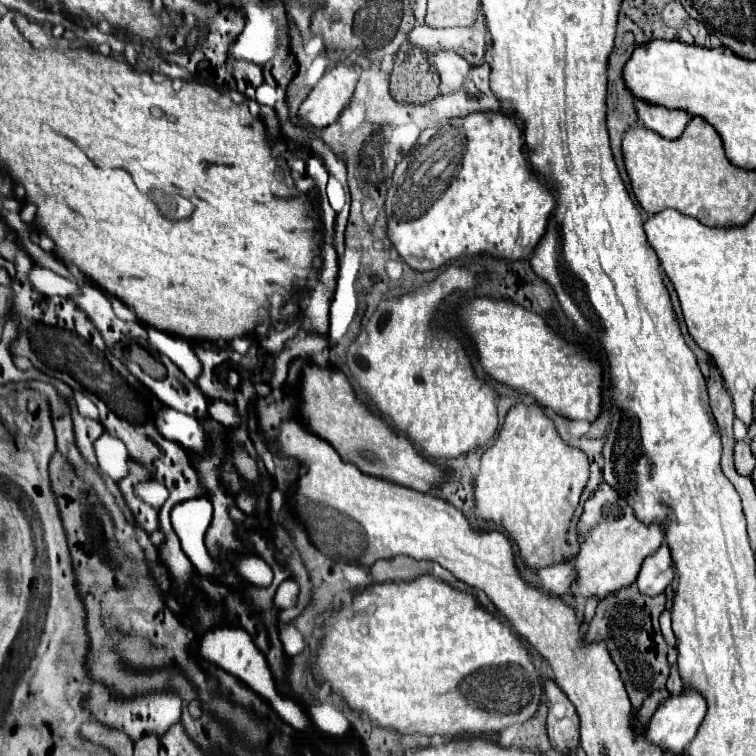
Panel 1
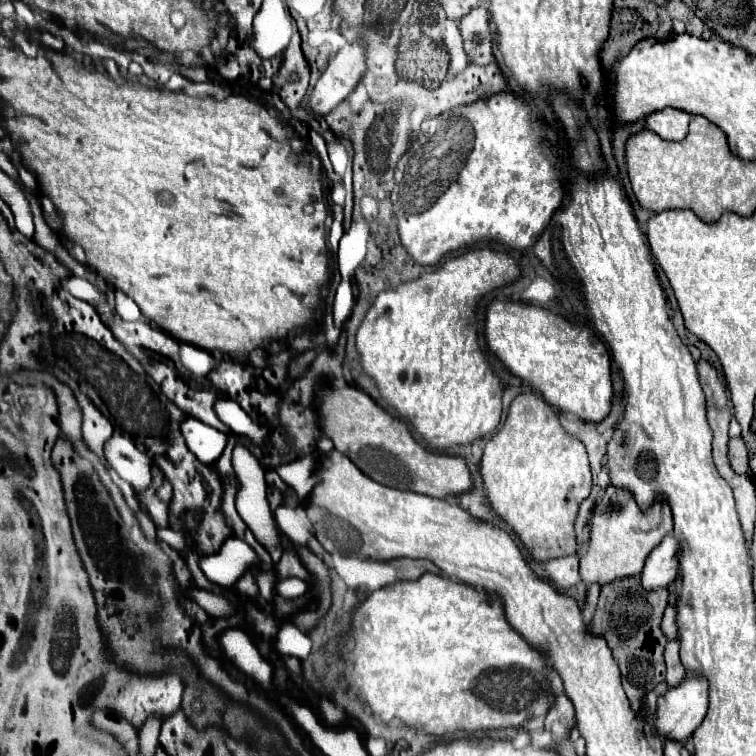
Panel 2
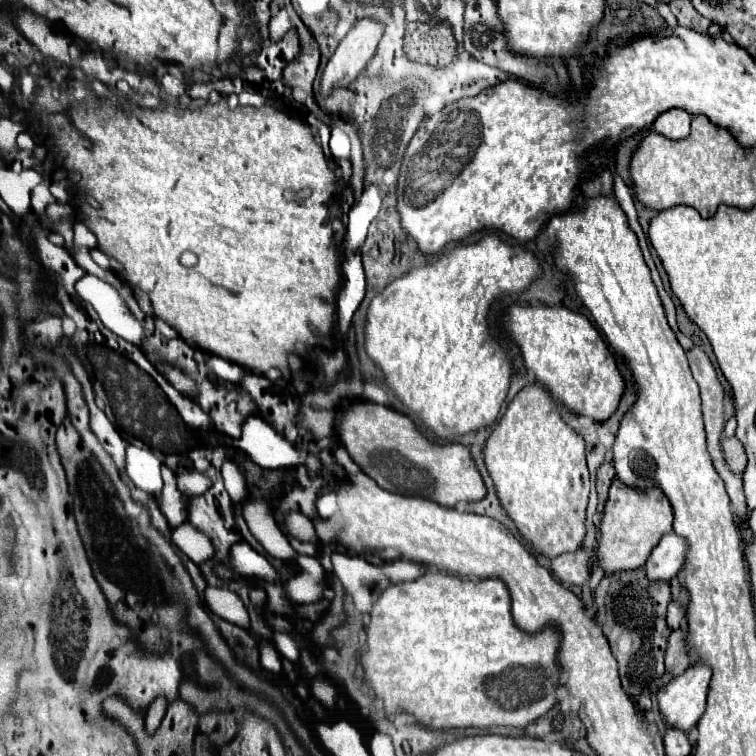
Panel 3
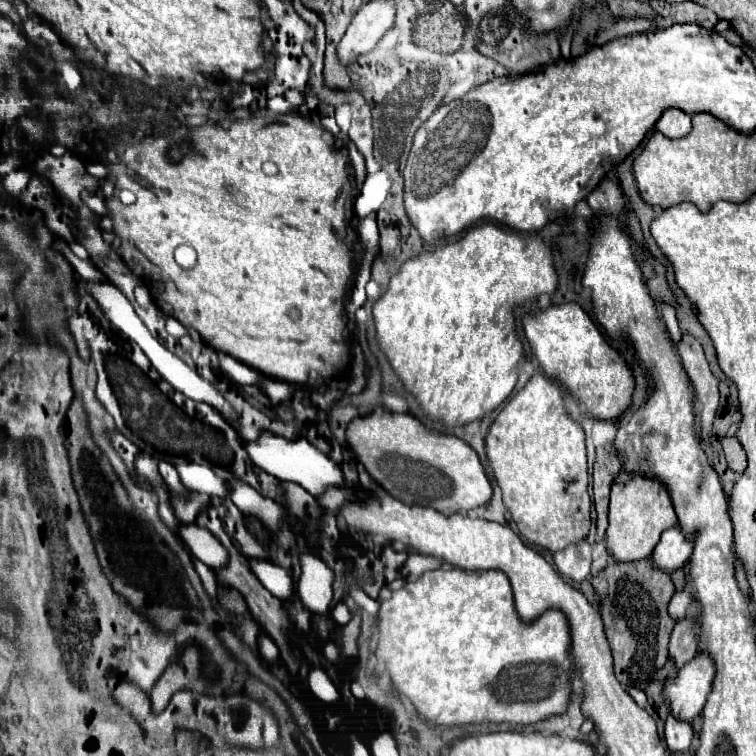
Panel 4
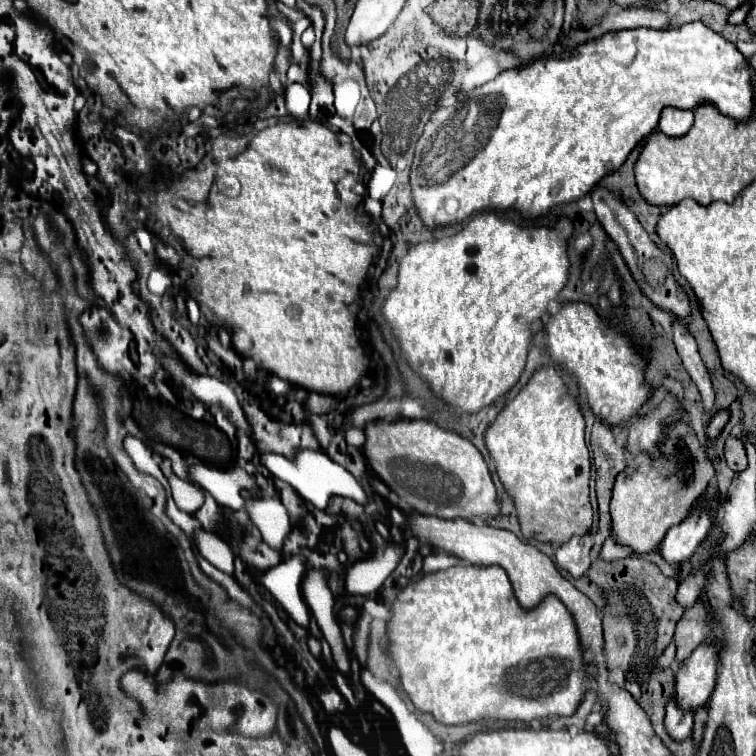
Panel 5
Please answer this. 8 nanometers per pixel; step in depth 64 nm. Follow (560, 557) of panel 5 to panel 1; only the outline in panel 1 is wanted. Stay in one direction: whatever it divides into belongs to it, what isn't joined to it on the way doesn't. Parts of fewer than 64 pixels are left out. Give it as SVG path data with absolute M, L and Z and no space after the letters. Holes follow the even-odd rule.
M570 560L540 570L540 590L544 590L546 594L562 596L568 592L574 580L576 580L576 568L572 566Z

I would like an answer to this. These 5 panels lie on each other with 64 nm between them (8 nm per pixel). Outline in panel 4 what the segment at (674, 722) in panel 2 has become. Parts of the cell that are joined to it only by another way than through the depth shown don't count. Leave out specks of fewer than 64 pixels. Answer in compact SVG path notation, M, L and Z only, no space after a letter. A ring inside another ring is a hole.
M698 652L694 660L684 664L678 670L674 680L668 680L664 694L672 714L678 714L680 720L692 722L704 708L706 698L712 690L716 668L708 652Z

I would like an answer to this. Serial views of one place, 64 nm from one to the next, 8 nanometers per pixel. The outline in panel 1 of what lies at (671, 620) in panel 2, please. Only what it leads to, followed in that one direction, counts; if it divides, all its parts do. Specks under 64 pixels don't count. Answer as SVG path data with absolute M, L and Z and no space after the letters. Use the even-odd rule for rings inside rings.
M662 612L660 616L660 628L662 628L662 634L664 634L664 640L668 642L668 646L676 646L676 638L674 638L674 632L672 632L672 626L670 626L670 612Z

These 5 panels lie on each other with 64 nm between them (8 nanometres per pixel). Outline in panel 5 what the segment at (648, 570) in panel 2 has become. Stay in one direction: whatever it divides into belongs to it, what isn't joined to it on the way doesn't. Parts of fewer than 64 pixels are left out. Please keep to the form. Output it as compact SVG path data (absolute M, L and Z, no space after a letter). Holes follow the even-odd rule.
M696 506L694 512L686 516L686 520L682 520L680 524L672 526L666 532L660 544L660 552L664 560L670 560L672 564L680 564L692 558L692 554L708 538L714 526L712 522L714 520L712 520L712 512L708 512L708 506Z

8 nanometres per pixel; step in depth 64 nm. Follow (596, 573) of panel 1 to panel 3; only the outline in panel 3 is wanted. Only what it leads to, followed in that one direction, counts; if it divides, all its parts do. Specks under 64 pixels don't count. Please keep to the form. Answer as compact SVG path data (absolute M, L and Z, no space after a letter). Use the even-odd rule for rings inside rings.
M614 480L610 486L610 498L606 504L606 512L600 524L600 536L598 536L598 544L594 554L598 556L598 566L604 568L606 574L618 572L618 568L640 568L646 564L652 548L660 542L660 538L664 534L668 534L672 530L672 506L668 502L668 498L664 496L664 492L660 488L648 488L648 490L640 490L640 488L632 488L628 484L624 484L622 480Z

